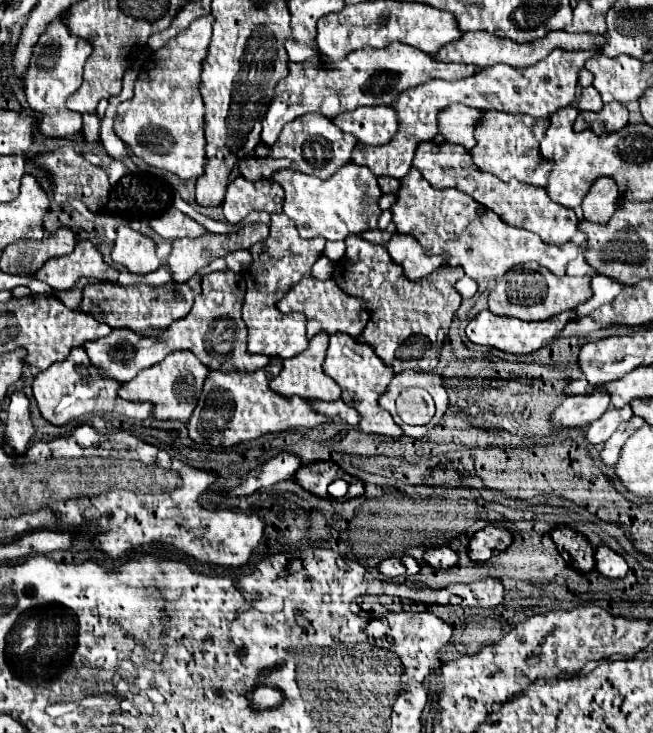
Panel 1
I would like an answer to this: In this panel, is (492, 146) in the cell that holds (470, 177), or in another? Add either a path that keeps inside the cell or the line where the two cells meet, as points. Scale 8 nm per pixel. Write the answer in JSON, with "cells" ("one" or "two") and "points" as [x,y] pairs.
{"cells":"two","points":[[469,152],[474,166],[479,171],[490,173],[504,182],[517,180],[522,184],[526,183],[535,187],[546,188]]}

